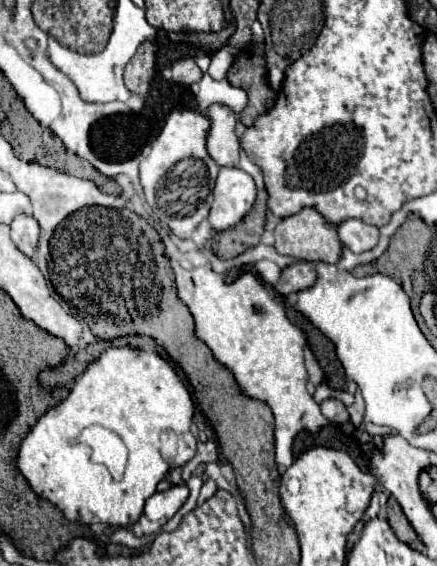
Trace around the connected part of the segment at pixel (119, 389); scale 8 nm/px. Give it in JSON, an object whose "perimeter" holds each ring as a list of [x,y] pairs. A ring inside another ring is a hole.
{"perimeter":[[[110,347],[106,349],[98,361],[90,363],[84,375],[80,375],[70,391],[70,395],[56,407],[48,409],[36,425],[28,431],[28,435],[20,443],[18,451],[18,469],[30,483],[30,487],[44,499],[52,501],[70,521],[82,523],[106,523],[106,525],[134,525],[142,515],[144,503],[148,497],[156,493],[156,485],[170,473],[172,467],[186,465],[196,455],[196,437],[190,433],[190,423],[194,415],[194,403],[172,369],[168,361],[164,361],[156,353],[148,353],[132,347]],[[90,425],[102,425],[116,431],[128,447],[128,467],[122,481],[114,481],[104,465],[90,463],[88,455],[78,455],[76,445],[72,449],[72,441],[82,433],[82,429]],[[172,441],[174,447],[168,451],[164,445]]]}

